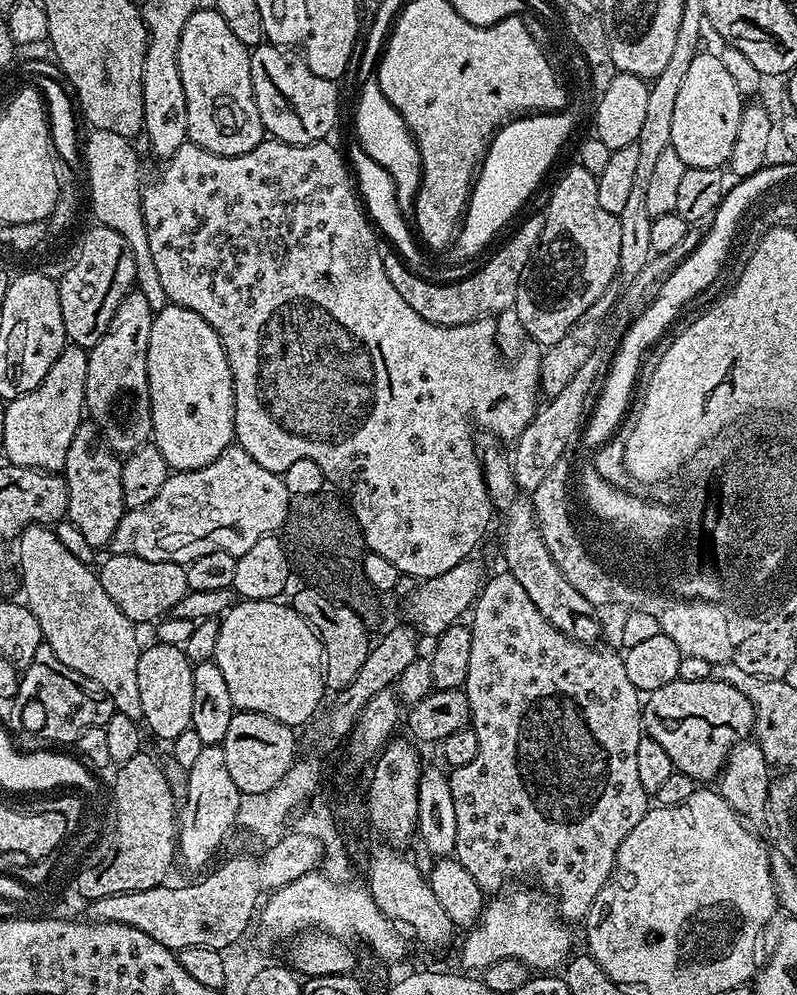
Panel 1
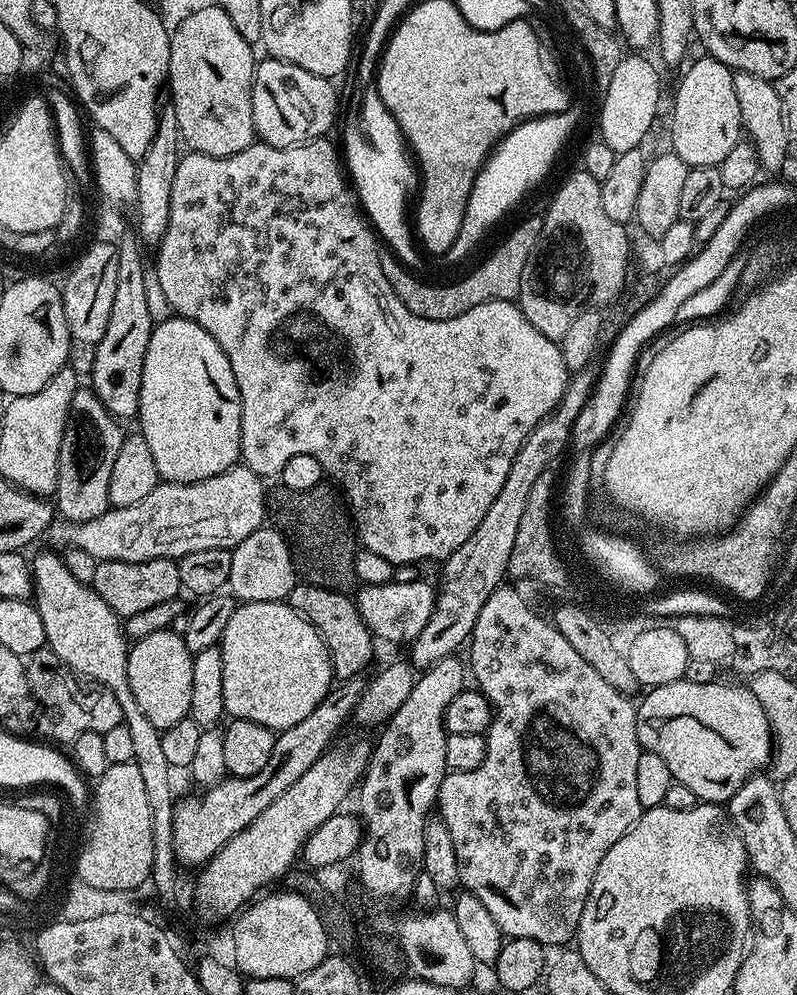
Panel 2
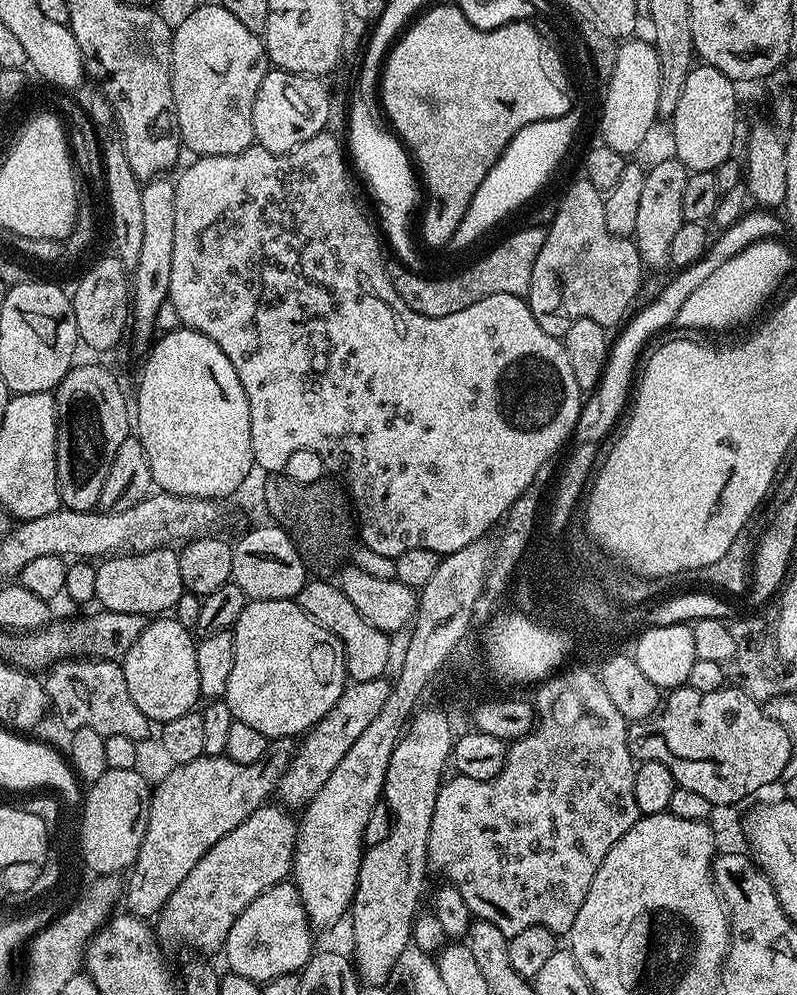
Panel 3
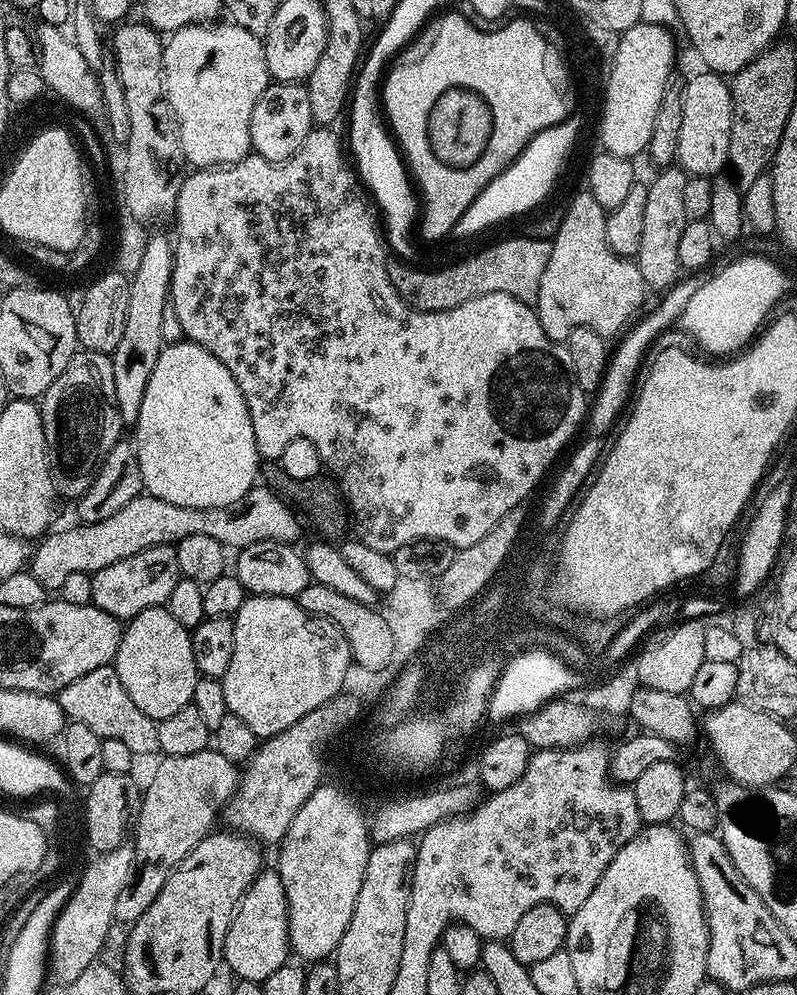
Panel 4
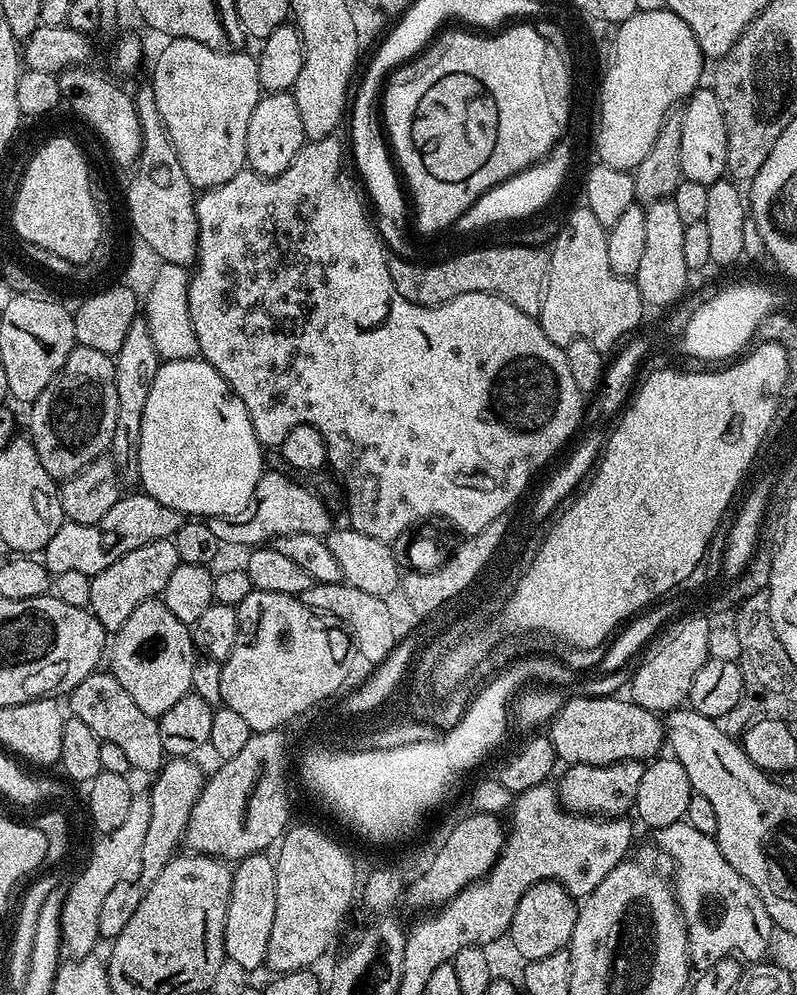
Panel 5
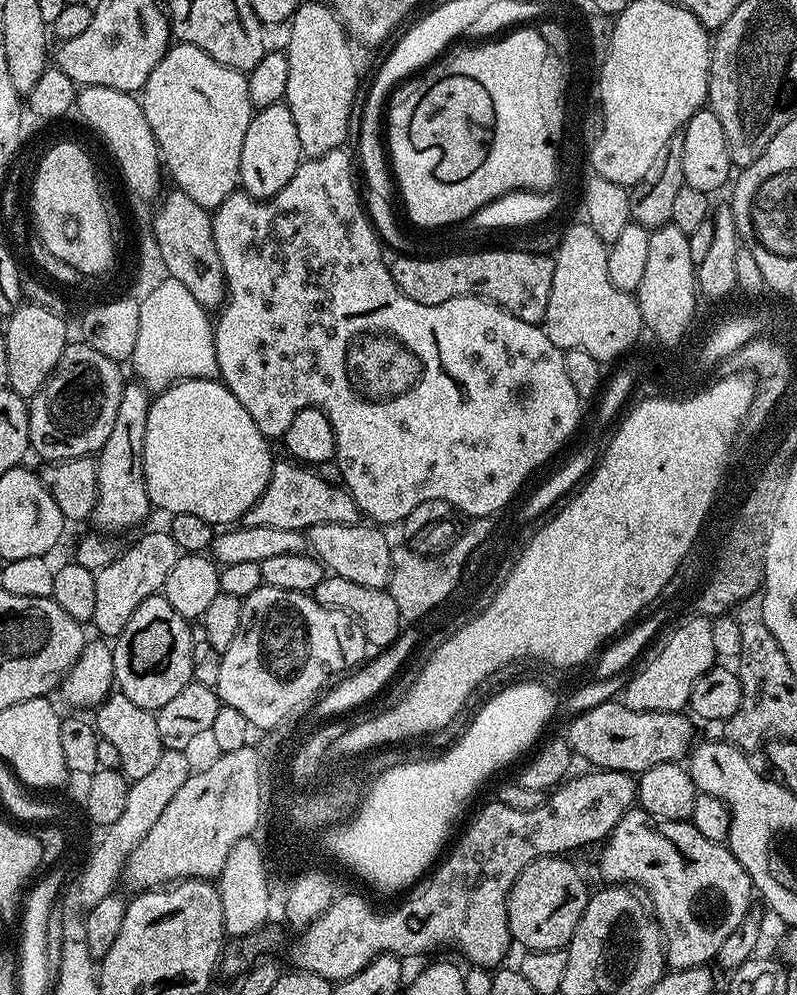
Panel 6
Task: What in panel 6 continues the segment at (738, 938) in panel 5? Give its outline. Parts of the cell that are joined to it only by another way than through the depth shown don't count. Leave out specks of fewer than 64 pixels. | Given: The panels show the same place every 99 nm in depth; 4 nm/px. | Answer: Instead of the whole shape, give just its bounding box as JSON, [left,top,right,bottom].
[600,807,753,969]

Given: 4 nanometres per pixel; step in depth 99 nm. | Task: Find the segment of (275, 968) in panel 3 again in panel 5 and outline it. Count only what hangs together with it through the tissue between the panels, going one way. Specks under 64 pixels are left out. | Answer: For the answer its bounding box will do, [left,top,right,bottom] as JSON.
[224,852,276,973]

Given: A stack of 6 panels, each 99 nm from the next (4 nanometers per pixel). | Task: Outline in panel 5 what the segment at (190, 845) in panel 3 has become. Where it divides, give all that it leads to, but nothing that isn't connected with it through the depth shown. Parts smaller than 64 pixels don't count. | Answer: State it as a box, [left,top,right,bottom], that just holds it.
[98,758,206,941]

